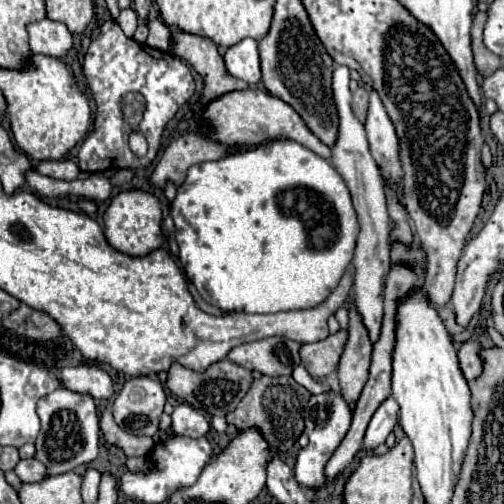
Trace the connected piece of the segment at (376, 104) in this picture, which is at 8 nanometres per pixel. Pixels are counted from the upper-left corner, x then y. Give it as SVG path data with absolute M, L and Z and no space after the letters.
M375 90L369 92L369 112L367 112L365 130L369 138L369 148L377 166L391 166L391 174L395 174L395 178L399 178L401 182L401 166L399 166L399 154L397 154L399 140L397 140L393 122L389 120L385 106L379 94L375 94Z

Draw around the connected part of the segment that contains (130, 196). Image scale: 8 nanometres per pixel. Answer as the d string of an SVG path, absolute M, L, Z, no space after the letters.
M127 190L119 192L109 208L105 210L105 238L107 242L129 256L147 256L149 252L161 248L163 232L161 232L161 204L159 200L143 190Z

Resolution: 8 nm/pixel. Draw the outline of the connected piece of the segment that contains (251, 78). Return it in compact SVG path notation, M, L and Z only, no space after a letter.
M253 38L237 42L225 52L223 58L231 76L245 80L247 84L257 84L261 80L259 52L257 52L257 42Z

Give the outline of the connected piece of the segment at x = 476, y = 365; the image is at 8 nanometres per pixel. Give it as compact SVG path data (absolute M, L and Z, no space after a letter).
M465 342L461 344L461 350L459 350L459 364L461 364L461 370L465 374L465 378L471 382L475 380L477 376L481 376L483 372L483 358L481 358L481 350L483 346L479 342Z

